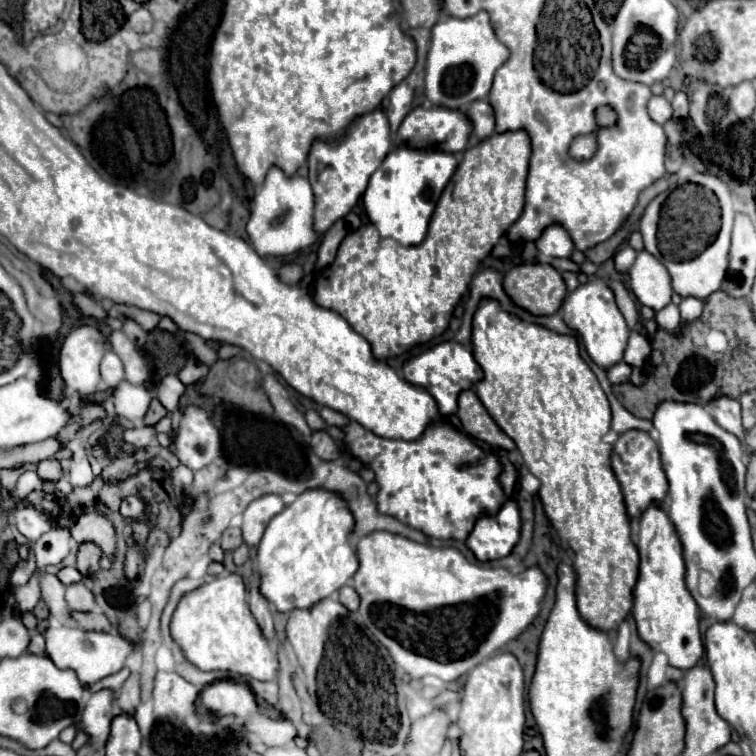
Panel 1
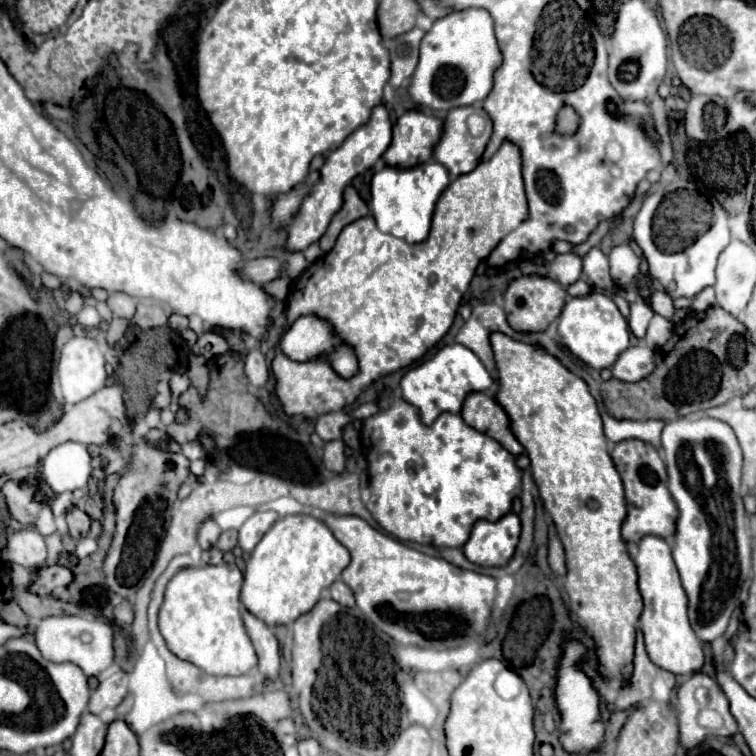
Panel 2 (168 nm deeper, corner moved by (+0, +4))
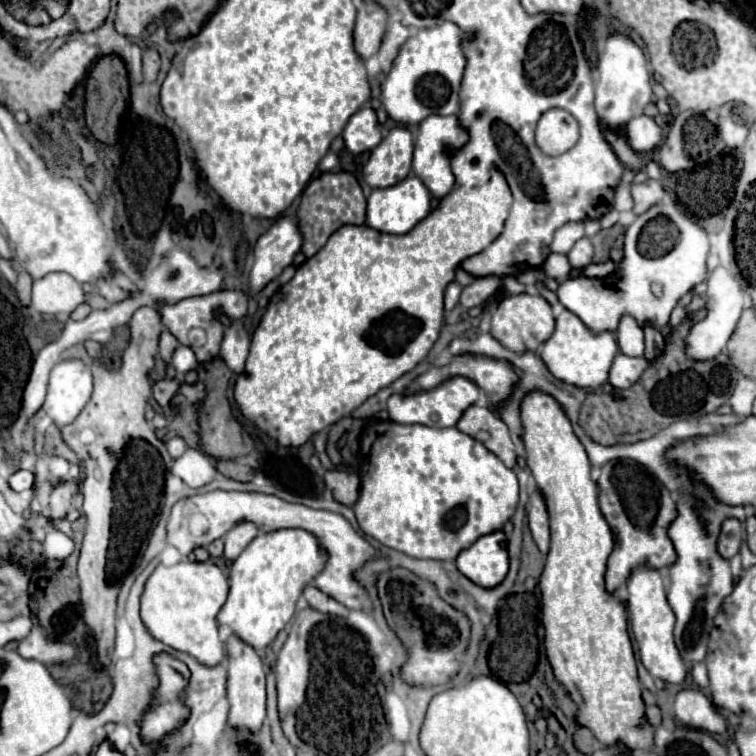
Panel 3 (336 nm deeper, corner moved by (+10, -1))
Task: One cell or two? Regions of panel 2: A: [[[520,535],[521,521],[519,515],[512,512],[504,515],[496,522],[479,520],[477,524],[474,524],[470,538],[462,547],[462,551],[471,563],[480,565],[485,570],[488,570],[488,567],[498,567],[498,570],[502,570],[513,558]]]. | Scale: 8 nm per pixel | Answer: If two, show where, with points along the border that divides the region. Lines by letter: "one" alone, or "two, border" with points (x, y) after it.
A: one

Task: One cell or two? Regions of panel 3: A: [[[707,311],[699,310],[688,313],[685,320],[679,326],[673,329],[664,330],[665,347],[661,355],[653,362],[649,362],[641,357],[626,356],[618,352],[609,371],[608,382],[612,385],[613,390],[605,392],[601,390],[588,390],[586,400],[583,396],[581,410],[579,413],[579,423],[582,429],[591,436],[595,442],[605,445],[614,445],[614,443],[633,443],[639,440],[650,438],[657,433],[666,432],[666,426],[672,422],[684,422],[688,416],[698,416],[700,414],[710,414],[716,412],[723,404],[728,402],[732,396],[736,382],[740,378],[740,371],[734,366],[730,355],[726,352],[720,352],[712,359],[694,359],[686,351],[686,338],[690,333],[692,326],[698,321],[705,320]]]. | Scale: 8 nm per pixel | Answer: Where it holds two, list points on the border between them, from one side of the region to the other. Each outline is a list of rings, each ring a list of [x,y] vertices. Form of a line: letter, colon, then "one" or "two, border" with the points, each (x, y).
A: two, border (650, 362), (641, 376), (628, 388), (613, 389)

